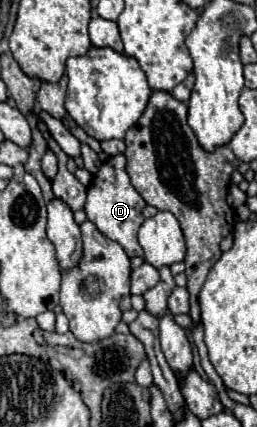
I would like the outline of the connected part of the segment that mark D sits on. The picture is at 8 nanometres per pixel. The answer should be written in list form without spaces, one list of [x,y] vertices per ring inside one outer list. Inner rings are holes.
[[[122,153],[108,157],[100,171],[94,175],[92,183],[88,185],[88,199],[84,205],[84,211],[88,215],[88,219],[112,241],[120,243],[122,249],[128,253],[130,258],[142,256],[143,251],[138,243],[138,229],[144,221],[142,217],[142,209],[146,207],[146,201],[140,197],[140,193],[132,187],[130,177],[126,173],[126,159]]]

